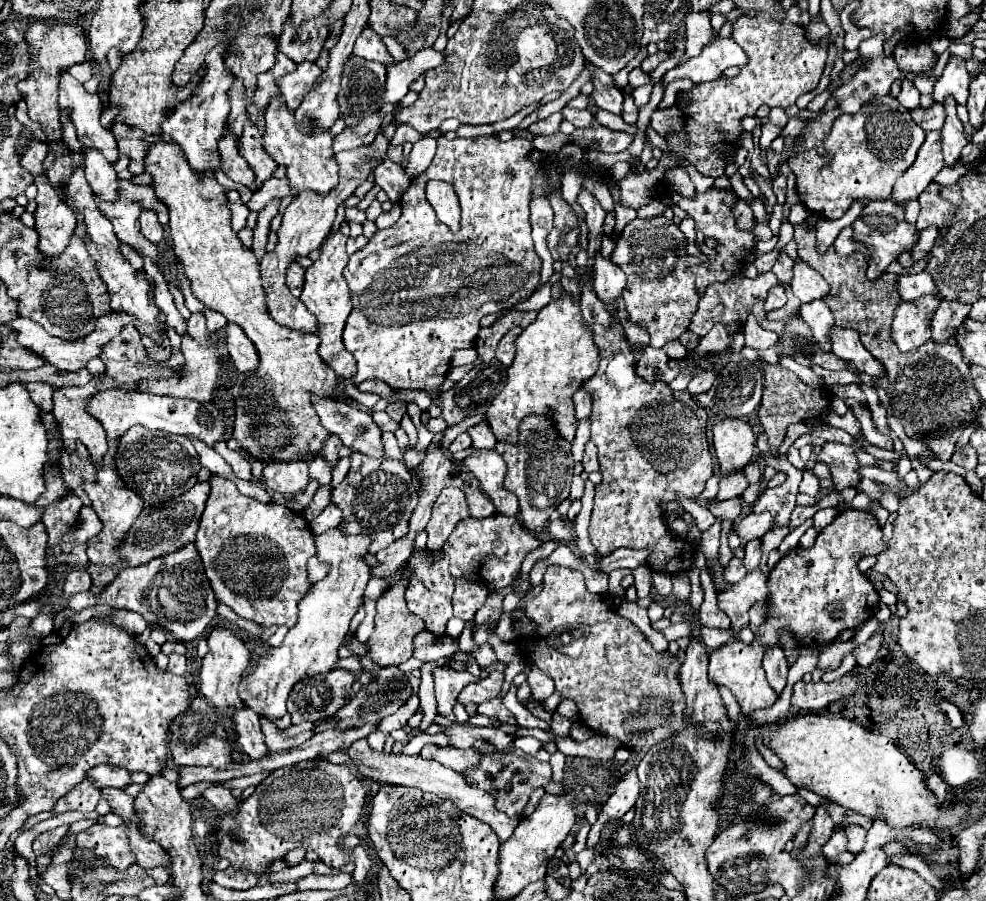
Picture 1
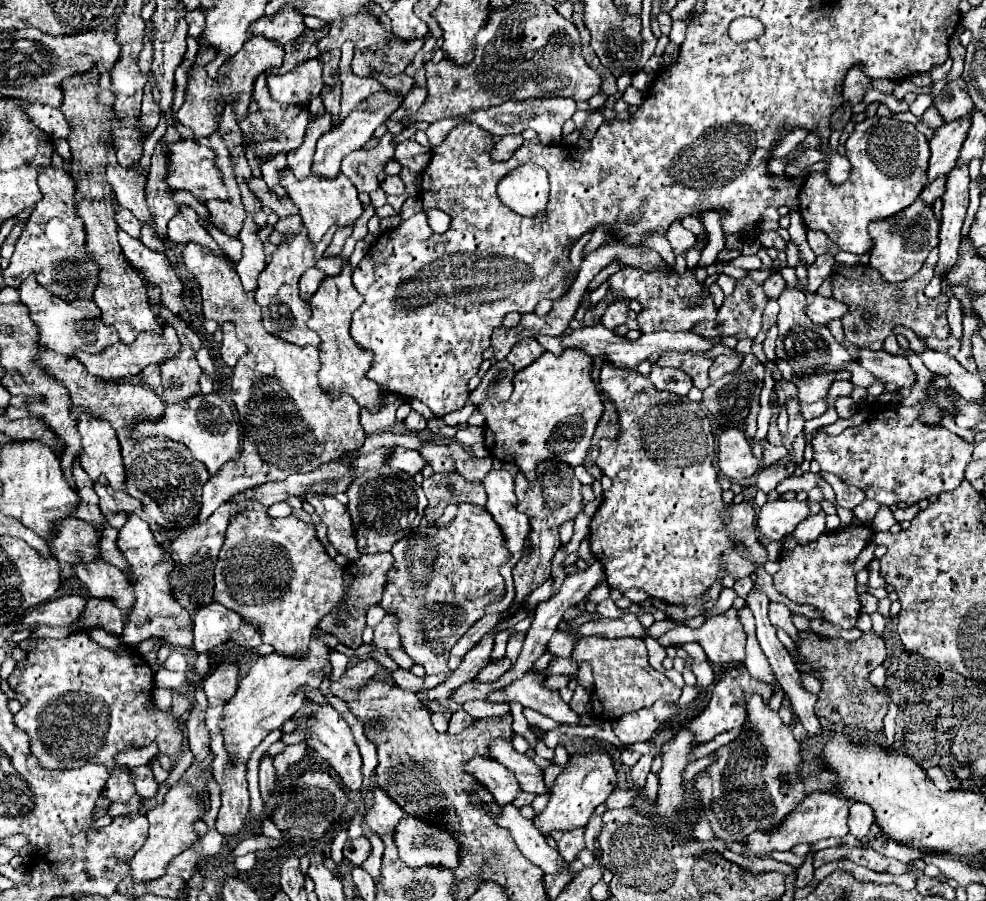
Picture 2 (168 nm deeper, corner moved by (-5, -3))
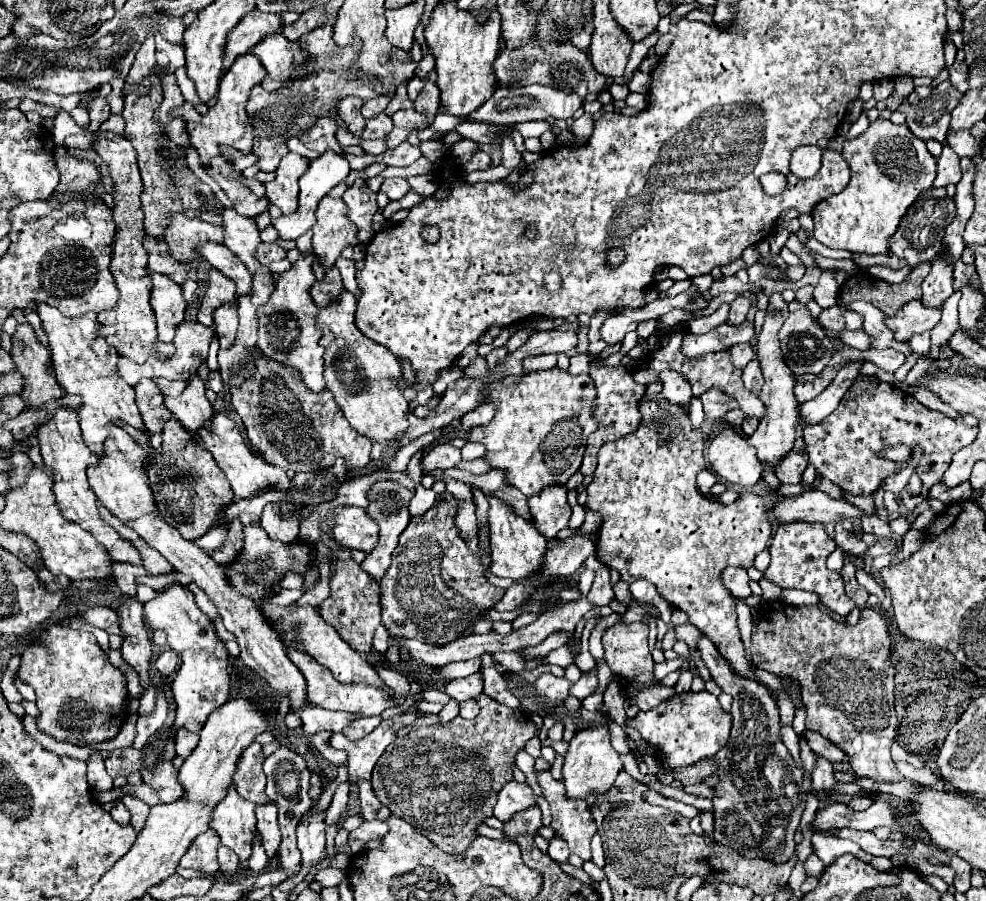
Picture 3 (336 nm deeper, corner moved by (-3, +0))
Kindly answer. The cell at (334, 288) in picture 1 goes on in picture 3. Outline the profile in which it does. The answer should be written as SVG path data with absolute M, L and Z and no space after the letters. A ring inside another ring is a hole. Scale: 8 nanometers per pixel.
M342 291L332 303L318 311L316 327L322 331L320 345L324 347L324 379L326 387L334 393L334 401L342 409L348 423L362 435L376 439L384 449L396 451L394 441L406 431L408 401L394 381L400 373L400 363L382 345L362 337L354 325L356 297L350 291Z

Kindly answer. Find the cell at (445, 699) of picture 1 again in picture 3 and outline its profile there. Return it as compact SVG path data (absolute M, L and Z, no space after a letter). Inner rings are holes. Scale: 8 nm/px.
M456 499L434 505L430 511L426 511L422 517L412 517L404 533L400 535L400 541L392 553L392 563L384 577L380 579L380 607L382 607L382 625L388 629L388 633L394 637L412 639L416 635L424 635L422 641L430 645L446 645L452 639L446 637L458 637L464 635L464 631L472 625L472 617L478 617L486 609L490 609L496 601L502 599L504 589L492 585L486 577L486 569L482 565L482 551L472 551L468 543L460 537L456 515L458 515L460 503Z

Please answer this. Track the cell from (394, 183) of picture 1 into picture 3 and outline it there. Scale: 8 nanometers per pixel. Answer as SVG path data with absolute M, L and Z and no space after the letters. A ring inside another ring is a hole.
M396 177L396 179L386 179L380 189L382 189L390 199L400 199L400 197L406 195L406 191L410 189L410 185L408 185L404 179Z

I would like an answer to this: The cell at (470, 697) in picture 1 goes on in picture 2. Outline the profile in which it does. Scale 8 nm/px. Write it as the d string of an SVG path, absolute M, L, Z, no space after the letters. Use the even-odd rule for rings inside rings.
M528 672L524 678L516 680L514 684L492 692L488 696L490 702L520 702L532 710L538 710L544 716L560 724L578 724L578 716L570 710L570 706L560 698L558 690L550 690L544 686L546 674L542 672Z

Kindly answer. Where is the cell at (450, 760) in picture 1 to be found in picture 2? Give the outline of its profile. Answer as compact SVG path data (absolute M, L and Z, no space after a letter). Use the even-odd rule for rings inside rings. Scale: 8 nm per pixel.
M476 756L466 764L466 770L492 792L498 806L512 804L520 794L516 776L512 776L512 772L508 772L508 768L504 768L496 760Z

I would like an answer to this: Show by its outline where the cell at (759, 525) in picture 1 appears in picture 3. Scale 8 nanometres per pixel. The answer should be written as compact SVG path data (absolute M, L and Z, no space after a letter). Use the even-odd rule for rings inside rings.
M806 489L802 495L792 495L780 499L772 511L778 523L792 523L792 521L808 521L808 523L838 523L842 519L862 517L864 513L846 503L828 497L822 491Z

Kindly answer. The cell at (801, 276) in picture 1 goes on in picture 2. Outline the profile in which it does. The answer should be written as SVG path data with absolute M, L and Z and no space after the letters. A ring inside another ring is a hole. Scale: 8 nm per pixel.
M814 294L814 302L808 304L806 314L814 324L824 324L826 326L828 322L848 314L848 306L834 300L834 298L822 298L820 294Z

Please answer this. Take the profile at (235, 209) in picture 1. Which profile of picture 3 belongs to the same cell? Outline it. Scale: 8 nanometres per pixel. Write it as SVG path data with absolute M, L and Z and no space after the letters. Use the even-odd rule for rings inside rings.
M234 209L222 211L222 227L224 227L224 245L234 251L250 273L260 267L254 257L254 249L260 243L260 229L252 217L238 215Z

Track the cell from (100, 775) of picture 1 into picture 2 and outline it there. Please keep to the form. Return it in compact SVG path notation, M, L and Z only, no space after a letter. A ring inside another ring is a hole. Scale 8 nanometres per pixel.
M140 766L132 770L134 774L134 784L136 784L136 792L144 798L154 798L158 794L160 784L154 780L154 774L148 766Z

